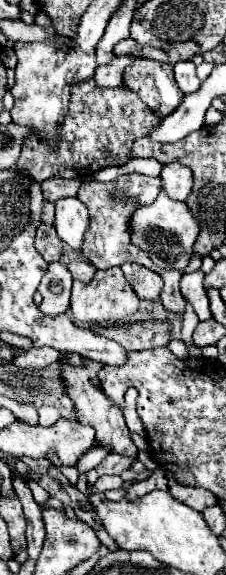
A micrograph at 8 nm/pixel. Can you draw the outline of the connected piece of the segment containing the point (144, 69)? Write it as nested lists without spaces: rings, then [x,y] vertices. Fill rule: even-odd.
[[[134,59],[132,65],[124,71],[124,87],[132,89],[142,97],[142,101],[156,113],[160,119],[170,115],[184,93],[178,89],[174,81],[172,65],[158,63],[152,59]]]

